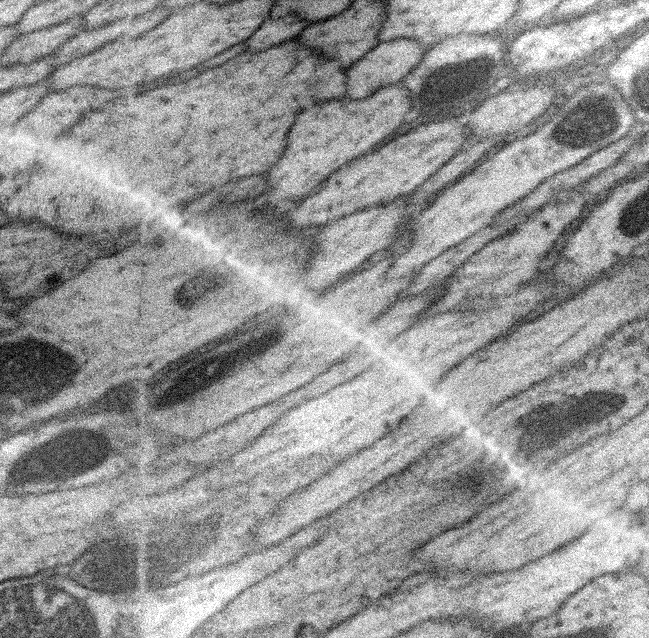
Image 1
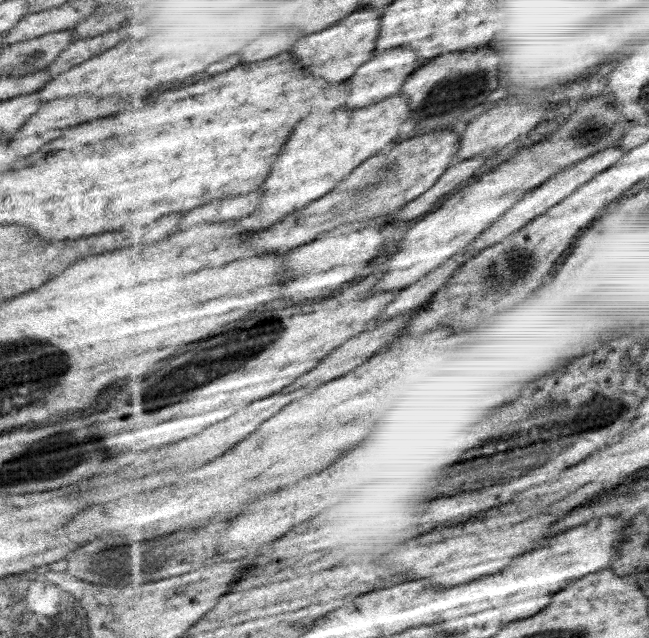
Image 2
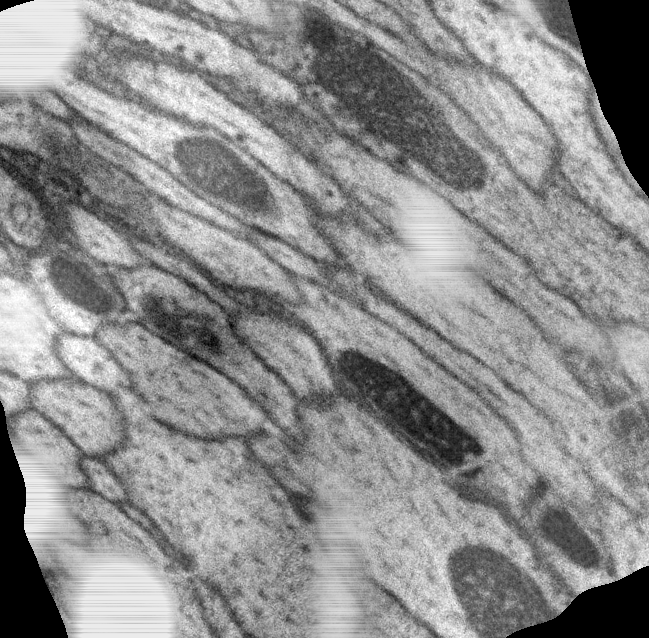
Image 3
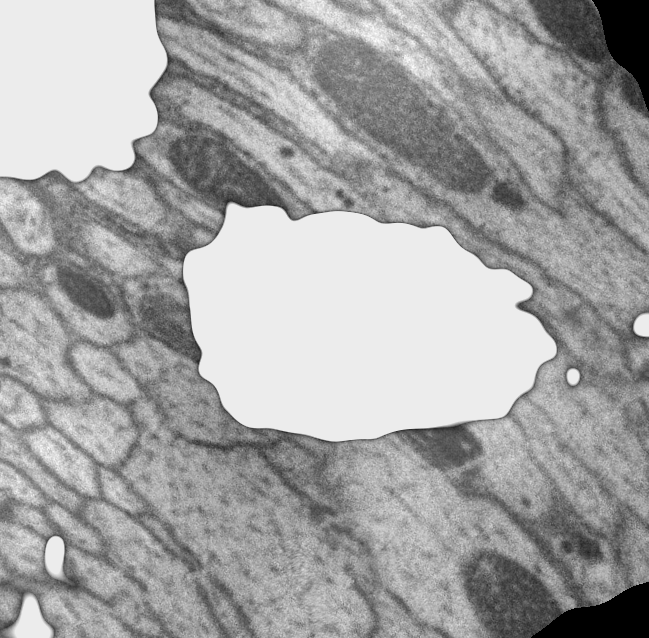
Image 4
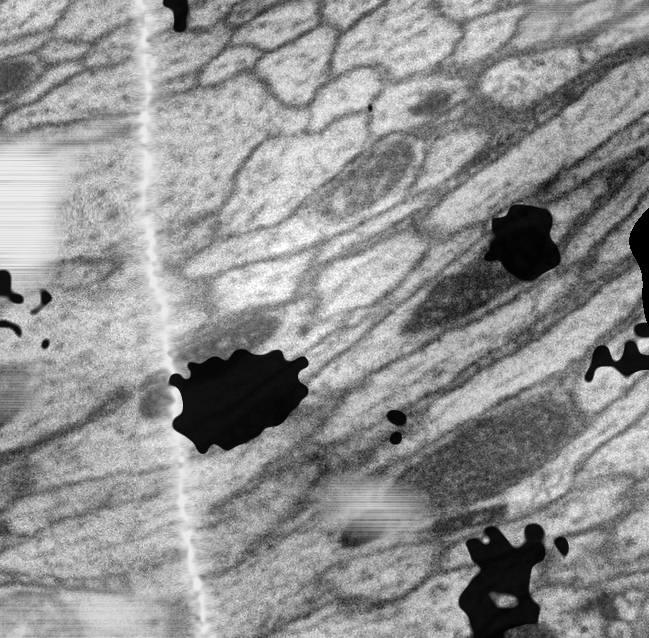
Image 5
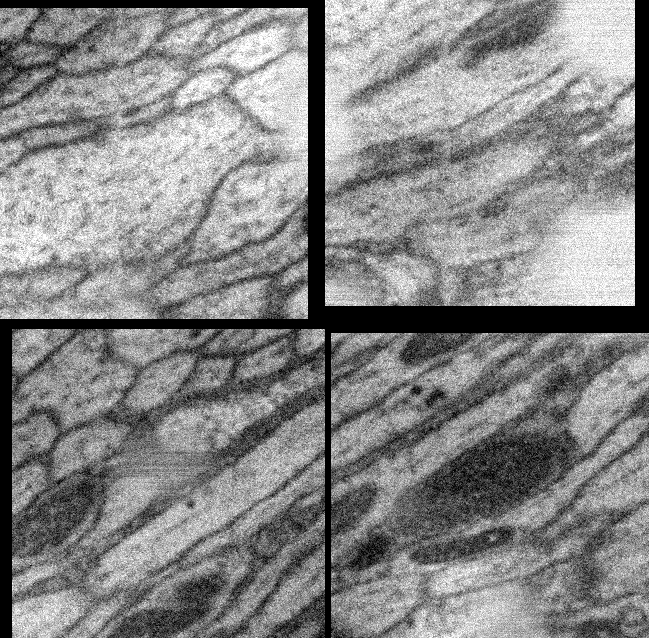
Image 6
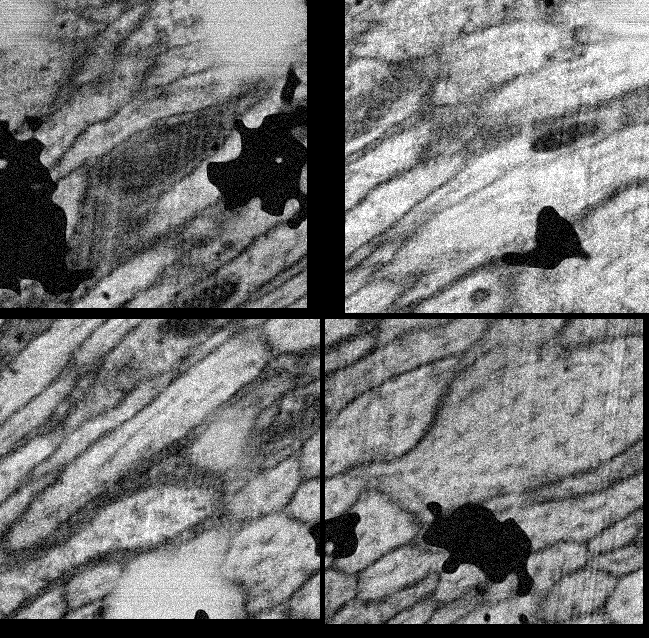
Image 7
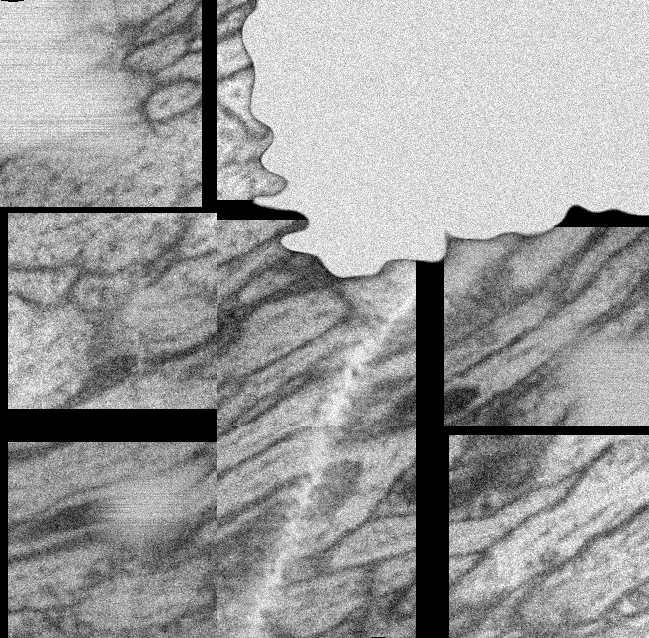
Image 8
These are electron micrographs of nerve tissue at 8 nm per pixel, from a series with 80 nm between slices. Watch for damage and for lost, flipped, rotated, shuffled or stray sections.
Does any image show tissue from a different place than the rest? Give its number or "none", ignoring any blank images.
none

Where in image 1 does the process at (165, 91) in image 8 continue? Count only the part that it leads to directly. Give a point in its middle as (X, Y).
(274, 32)

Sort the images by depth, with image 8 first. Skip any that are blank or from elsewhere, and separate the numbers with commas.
8, 7, 6, 5, 4, 3, 2, 1

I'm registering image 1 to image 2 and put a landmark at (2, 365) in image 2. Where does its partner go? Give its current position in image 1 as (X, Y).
(8, 369)

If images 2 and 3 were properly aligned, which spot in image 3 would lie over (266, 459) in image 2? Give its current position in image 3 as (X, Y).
(476, 322)

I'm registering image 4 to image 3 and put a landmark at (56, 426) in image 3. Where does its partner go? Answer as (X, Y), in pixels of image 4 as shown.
(58, 430)

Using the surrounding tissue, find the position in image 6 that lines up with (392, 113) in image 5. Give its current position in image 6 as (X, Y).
(80, 449)

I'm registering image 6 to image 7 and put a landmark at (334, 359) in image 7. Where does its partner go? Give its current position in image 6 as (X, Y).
(293, 272)

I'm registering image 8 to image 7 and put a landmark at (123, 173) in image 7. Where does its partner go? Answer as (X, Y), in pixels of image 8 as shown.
(522, 464)

